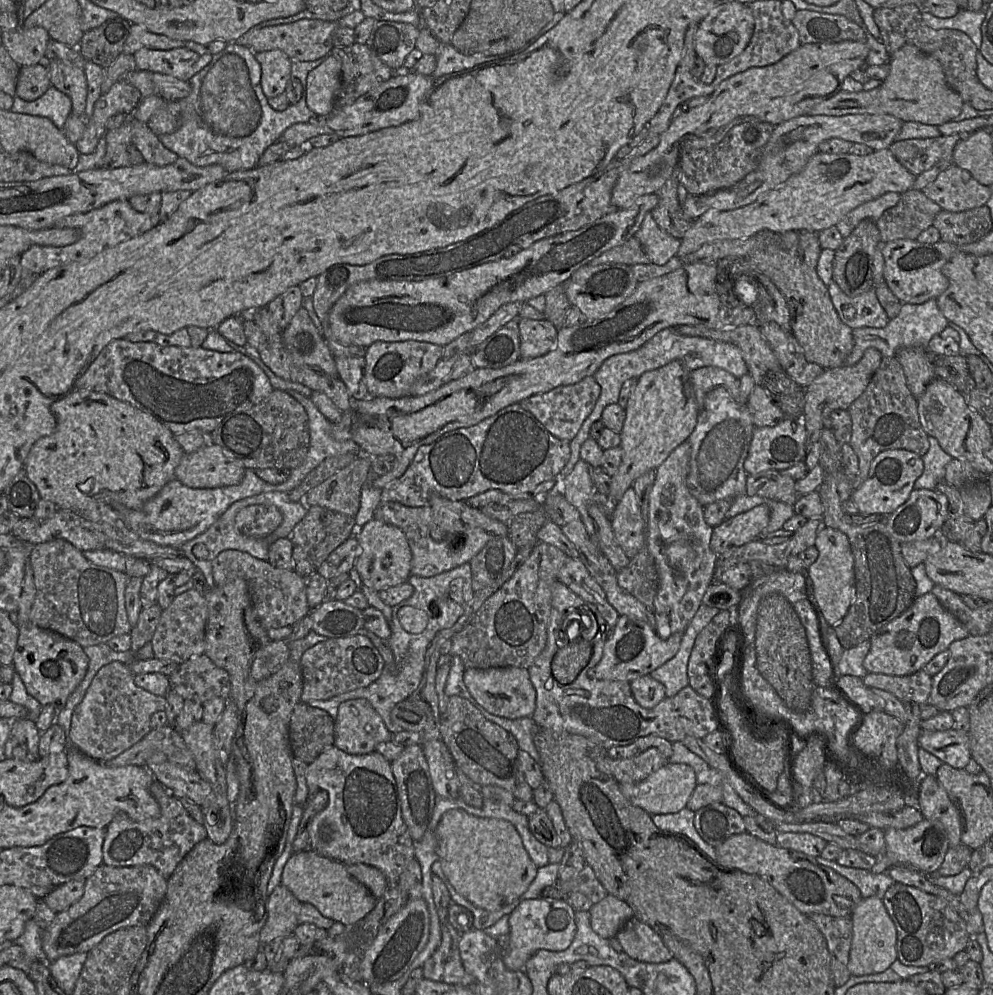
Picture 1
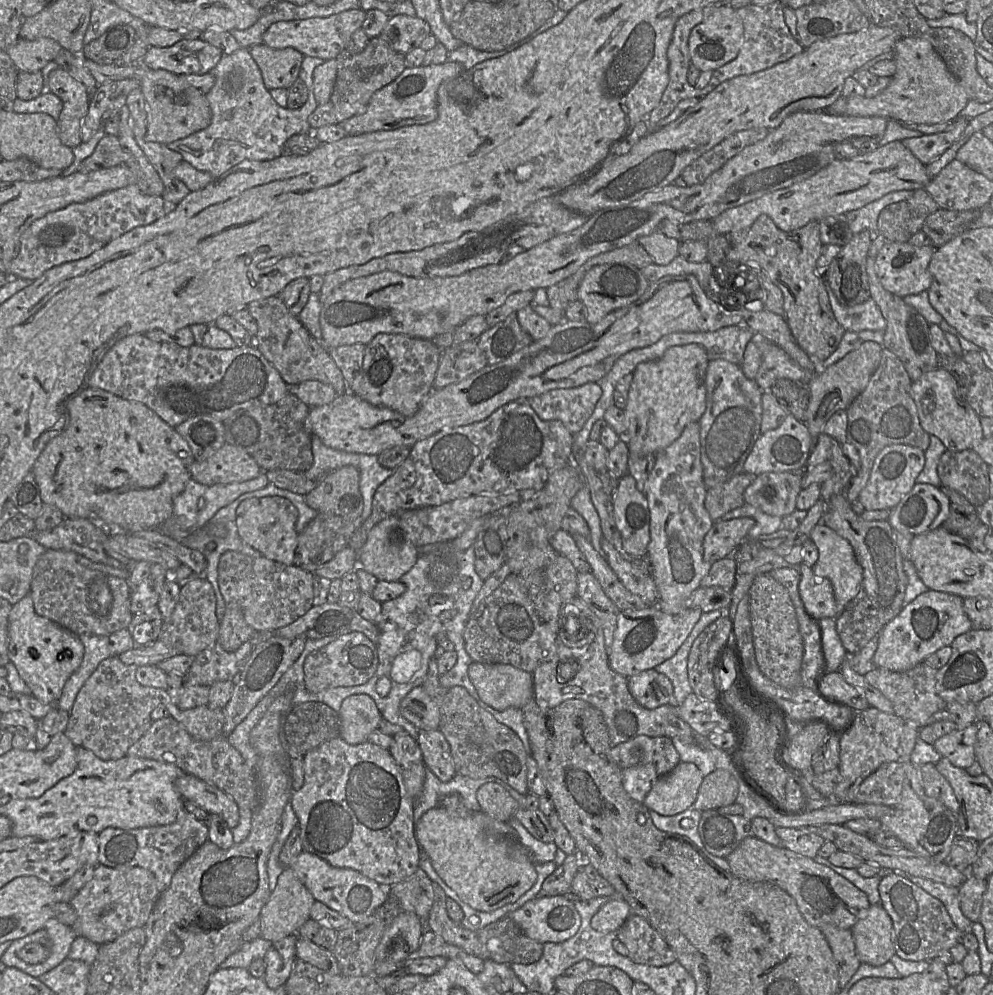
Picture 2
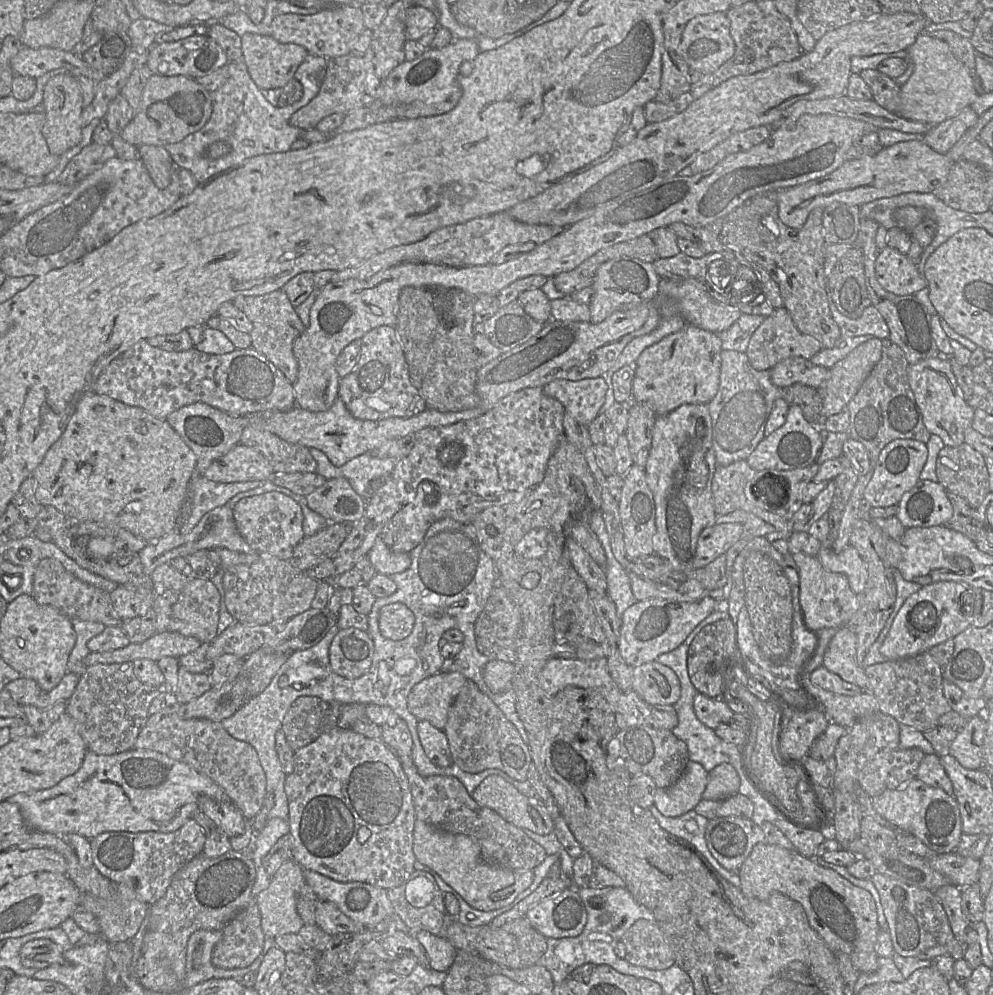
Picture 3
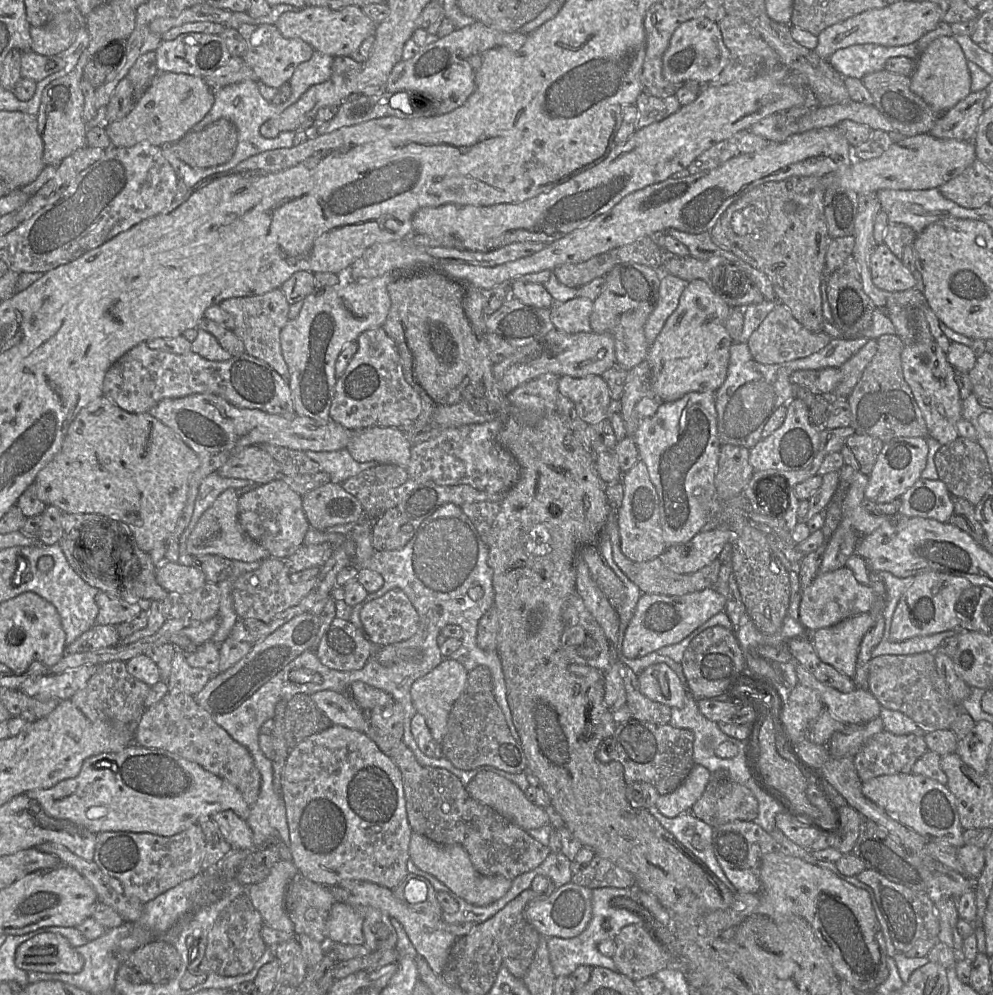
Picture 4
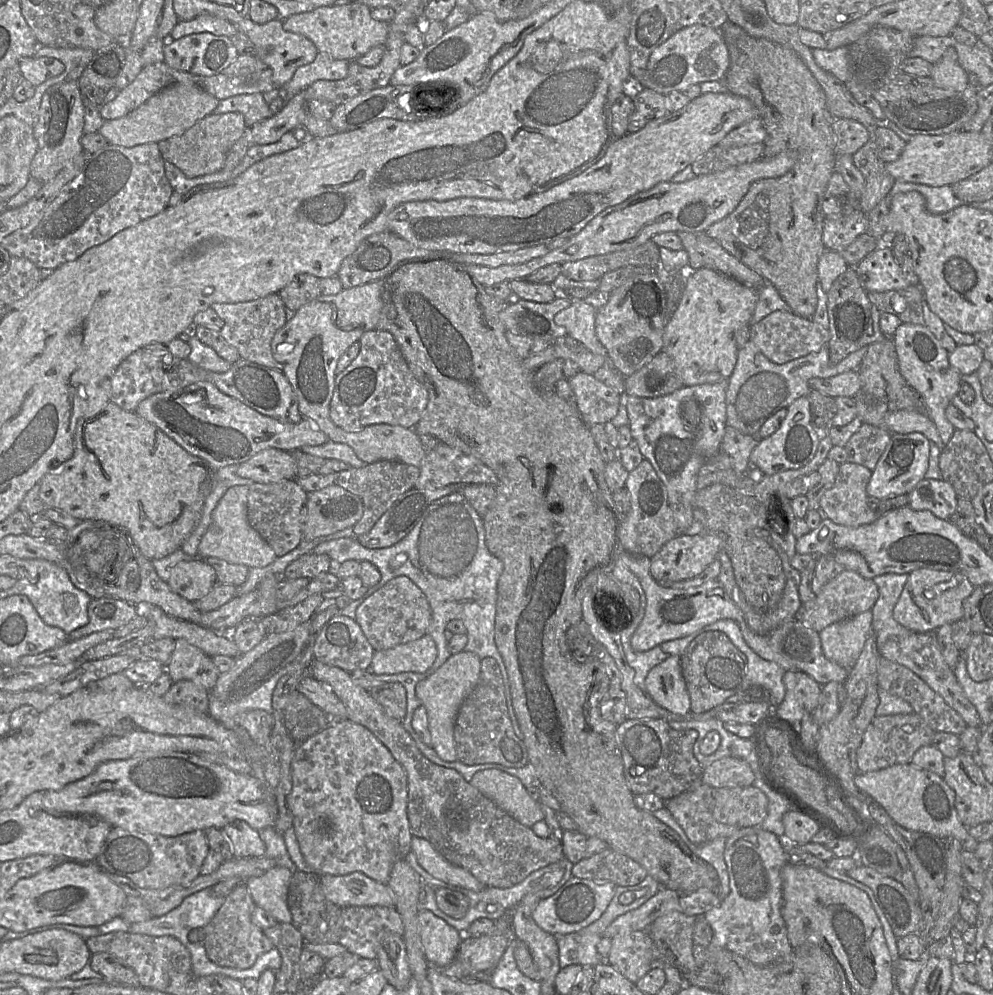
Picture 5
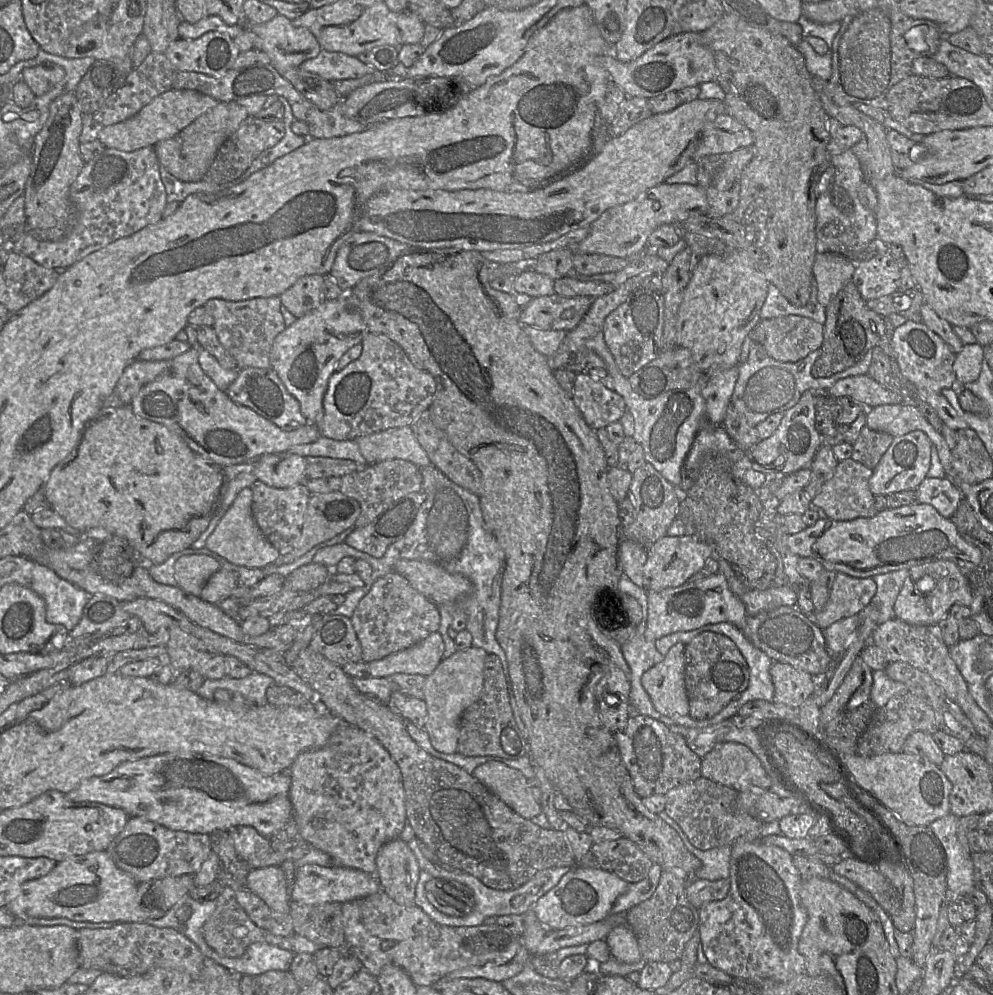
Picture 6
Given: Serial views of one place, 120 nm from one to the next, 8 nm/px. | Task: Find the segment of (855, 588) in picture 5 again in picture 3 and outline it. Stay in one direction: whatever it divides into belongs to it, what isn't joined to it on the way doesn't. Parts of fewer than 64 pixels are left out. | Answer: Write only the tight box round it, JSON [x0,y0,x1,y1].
[793,551,859,631]

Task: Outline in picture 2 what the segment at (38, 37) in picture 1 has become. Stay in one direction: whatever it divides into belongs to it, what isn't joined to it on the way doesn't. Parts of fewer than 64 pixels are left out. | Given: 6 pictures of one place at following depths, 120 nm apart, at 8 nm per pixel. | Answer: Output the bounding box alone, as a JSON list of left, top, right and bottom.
[6,37,61,72]

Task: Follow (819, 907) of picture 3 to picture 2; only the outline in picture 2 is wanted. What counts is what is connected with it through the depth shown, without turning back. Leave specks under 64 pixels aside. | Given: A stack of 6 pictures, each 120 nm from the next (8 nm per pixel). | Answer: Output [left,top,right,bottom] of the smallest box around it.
[727,836,869,930]

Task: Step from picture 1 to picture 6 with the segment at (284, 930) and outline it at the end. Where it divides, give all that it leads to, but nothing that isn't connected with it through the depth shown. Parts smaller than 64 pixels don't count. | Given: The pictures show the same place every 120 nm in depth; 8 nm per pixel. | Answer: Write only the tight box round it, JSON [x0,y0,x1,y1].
[245,866,290,914]

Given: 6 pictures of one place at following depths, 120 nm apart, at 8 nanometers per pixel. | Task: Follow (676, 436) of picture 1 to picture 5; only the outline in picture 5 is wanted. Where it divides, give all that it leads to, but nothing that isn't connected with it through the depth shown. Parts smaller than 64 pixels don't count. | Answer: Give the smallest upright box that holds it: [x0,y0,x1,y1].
[662,268,757,386]

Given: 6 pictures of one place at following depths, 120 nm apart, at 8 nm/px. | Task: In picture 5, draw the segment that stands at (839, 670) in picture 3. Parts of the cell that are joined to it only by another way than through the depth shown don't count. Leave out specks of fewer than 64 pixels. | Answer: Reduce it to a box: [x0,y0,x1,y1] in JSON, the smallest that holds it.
[819,612,872,670]

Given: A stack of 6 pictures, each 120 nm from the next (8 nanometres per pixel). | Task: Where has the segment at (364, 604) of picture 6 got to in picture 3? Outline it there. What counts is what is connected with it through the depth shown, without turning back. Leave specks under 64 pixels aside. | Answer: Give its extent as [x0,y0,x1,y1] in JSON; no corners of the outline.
[379,603,414,640]

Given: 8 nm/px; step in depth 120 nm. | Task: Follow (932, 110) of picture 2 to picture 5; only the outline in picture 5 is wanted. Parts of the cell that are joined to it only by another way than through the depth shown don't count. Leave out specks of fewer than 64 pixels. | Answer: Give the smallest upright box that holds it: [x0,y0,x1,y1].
[930,47,969,91]

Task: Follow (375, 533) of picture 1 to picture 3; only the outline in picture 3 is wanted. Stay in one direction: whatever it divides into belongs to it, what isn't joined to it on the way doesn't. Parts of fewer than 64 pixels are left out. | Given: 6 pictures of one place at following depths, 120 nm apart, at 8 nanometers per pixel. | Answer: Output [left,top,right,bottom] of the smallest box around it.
[367,536,411,575]

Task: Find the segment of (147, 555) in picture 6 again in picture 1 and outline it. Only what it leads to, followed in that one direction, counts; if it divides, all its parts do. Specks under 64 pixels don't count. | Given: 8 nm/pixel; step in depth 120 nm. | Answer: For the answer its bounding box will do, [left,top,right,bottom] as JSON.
[24,388,185,513]

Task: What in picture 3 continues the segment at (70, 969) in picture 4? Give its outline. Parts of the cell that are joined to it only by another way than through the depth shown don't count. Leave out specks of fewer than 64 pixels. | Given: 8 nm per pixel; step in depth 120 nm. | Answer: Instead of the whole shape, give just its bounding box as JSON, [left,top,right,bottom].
[20,938,64,970]

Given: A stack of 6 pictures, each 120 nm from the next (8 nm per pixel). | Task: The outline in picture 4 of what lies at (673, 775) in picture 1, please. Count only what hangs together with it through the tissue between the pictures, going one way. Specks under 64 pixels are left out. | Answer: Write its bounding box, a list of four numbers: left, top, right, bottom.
[655,765,712,818]

